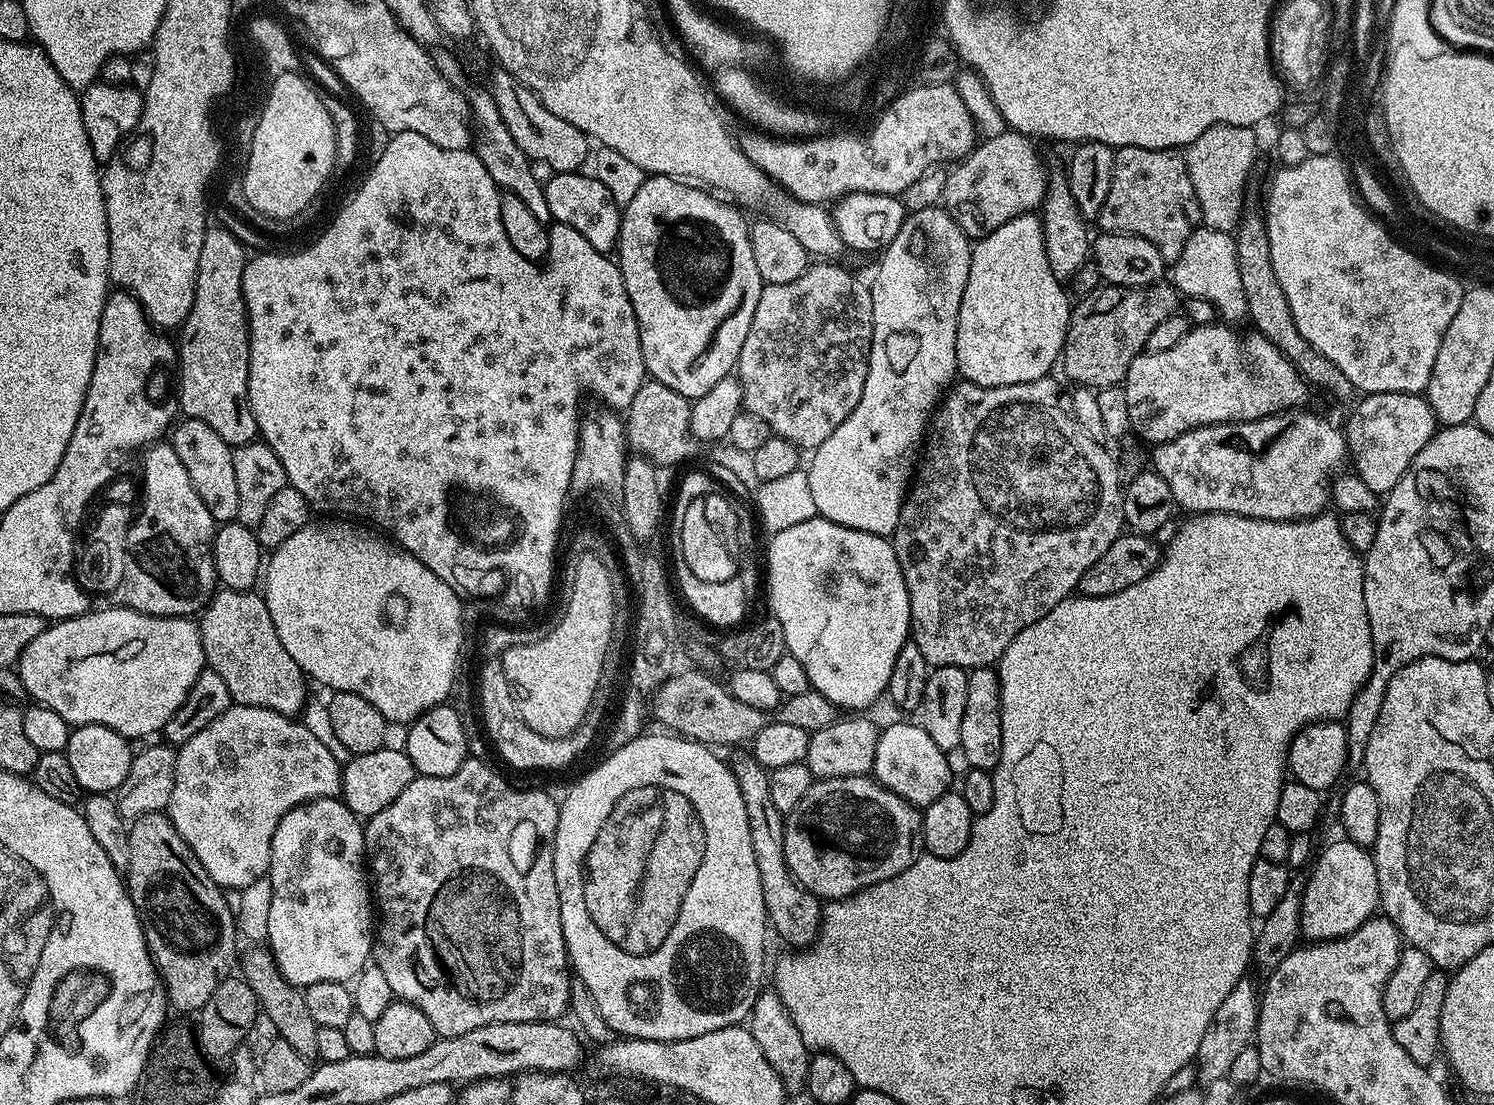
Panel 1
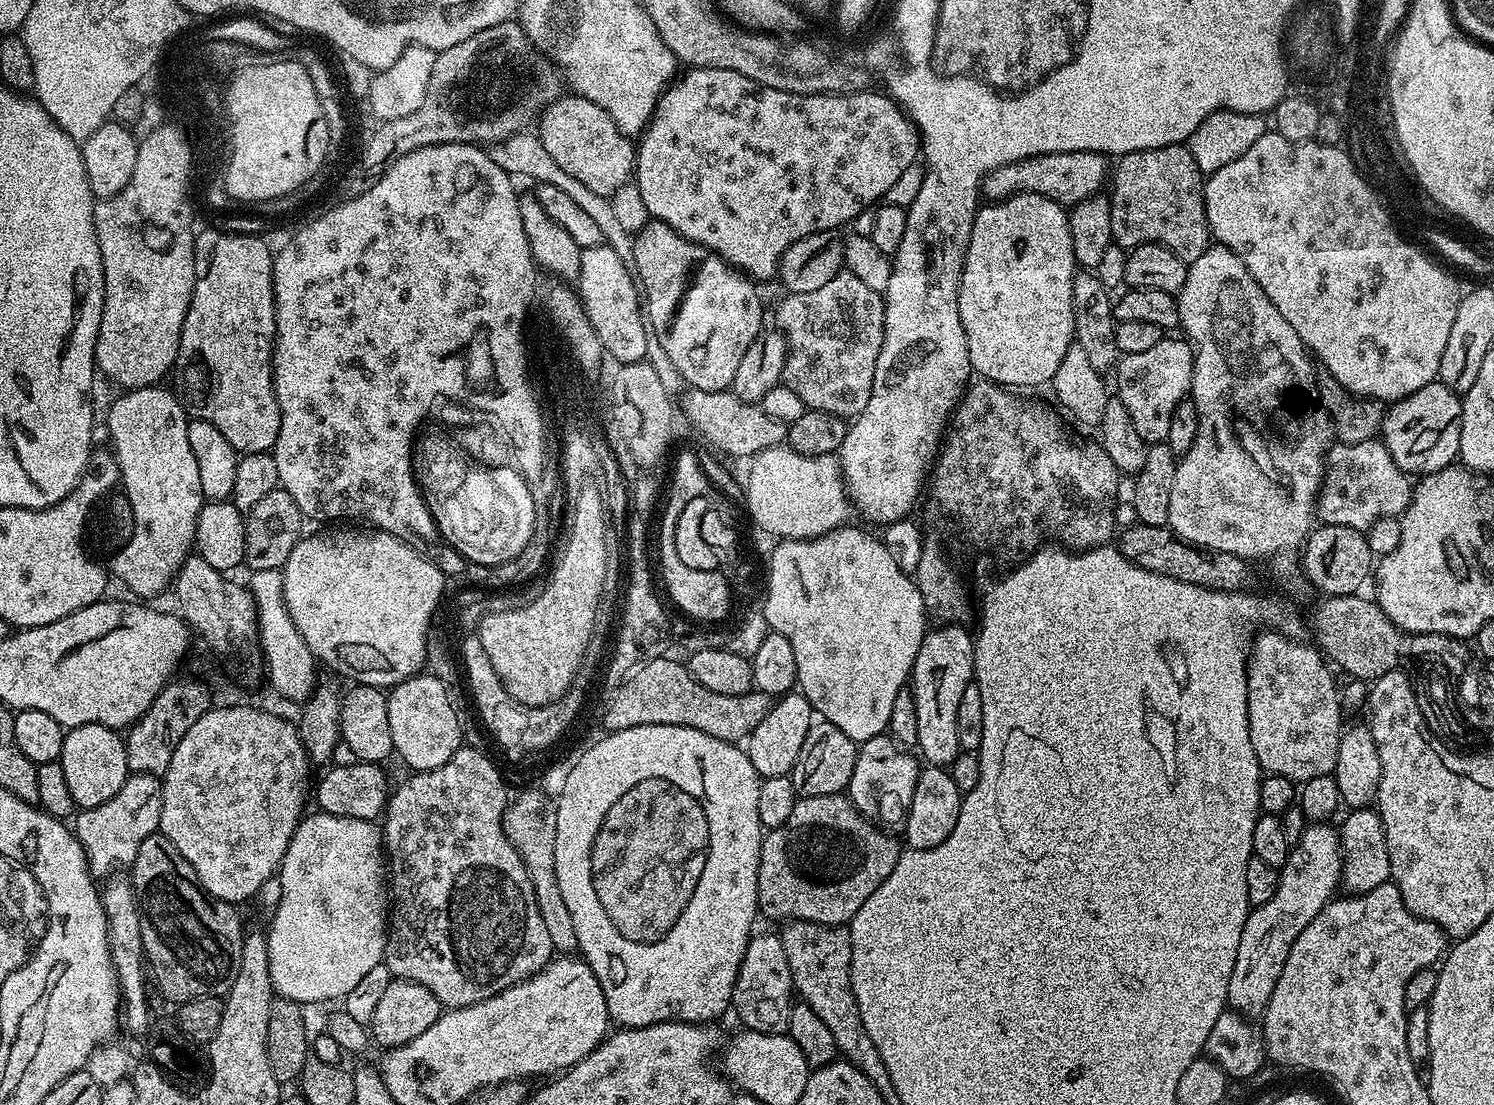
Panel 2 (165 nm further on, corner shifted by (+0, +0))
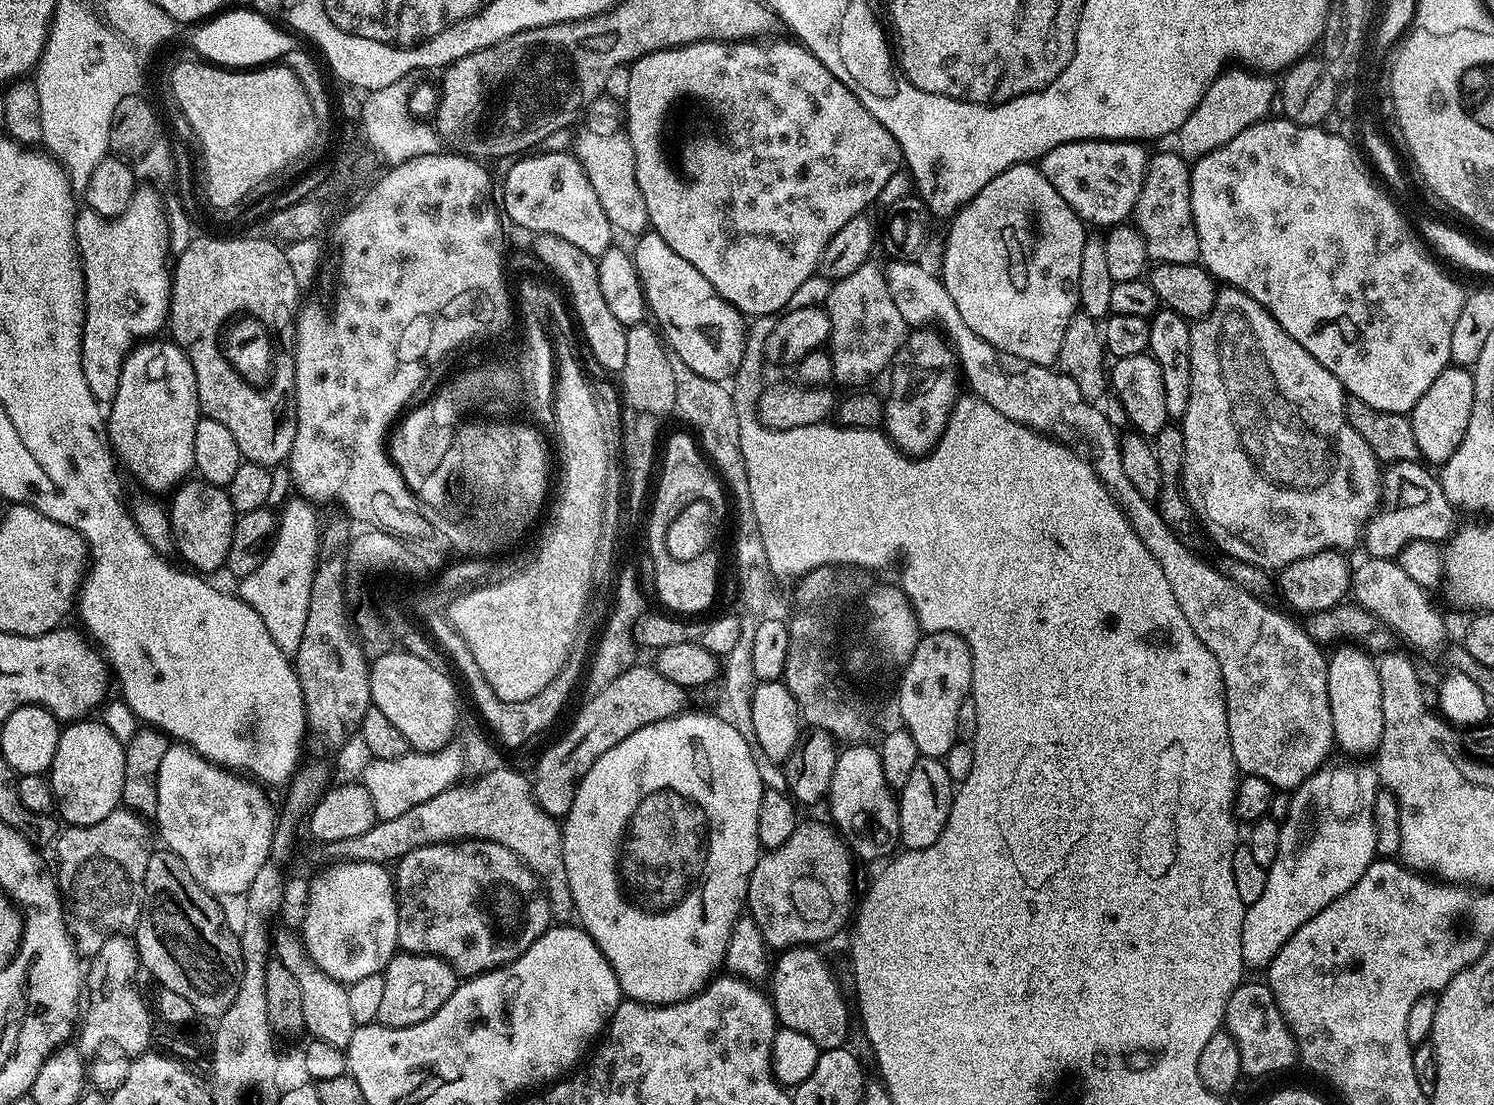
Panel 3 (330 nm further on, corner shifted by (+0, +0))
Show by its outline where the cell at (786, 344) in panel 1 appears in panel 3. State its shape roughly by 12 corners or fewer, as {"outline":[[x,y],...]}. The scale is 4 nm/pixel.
{"outline":[[869,262],[835,281],[832,379],[860,390],[889,371],[910,325]]}

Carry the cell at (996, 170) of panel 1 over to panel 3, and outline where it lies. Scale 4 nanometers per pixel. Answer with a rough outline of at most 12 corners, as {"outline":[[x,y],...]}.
{"outline":[[1075,140],[1038,161],[1085,225],[1133,215],[1145,145]]}

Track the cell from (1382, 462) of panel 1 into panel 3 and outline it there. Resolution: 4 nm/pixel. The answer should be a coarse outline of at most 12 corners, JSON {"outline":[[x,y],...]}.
{"outline":[[1446,367],[1410,419],[1429,465],[1458,450],[1474,410],[1475,375]]}

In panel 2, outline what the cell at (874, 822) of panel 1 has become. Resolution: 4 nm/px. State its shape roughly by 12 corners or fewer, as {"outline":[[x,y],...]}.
{"outline":[[844,794],[801,796],[761,839],[772,920],[847,925],[897,837]]}

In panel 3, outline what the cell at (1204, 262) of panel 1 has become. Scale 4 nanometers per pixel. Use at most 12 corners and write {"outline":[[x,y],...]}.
{"outline":[[1231,286],[1191,325],[1188,505],[1279,570],[1382,496],[1344,388]]}

